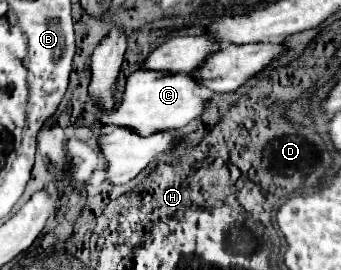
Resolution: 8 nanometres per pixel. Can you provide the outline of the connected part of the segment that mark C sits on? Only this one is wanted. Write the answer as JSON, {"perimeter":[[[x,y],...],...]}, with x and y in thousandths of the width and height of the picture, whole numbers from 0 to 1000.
{"perimeter":[[[405,259],[375,281],[364,370],[334,400],[323,422],[299,422],[299,459],[340,459],[340,467],[375,467],[393,489],[411,489],[422,504],[469,481],[528,481],[563,444],[587,437],[598,422],[598,400],[610,385],[604,348],[630,348],[575,304],[563,274],[493,274],[463,259]]]}

